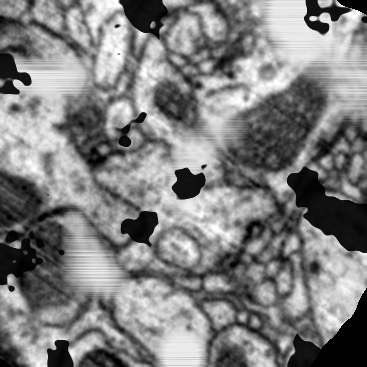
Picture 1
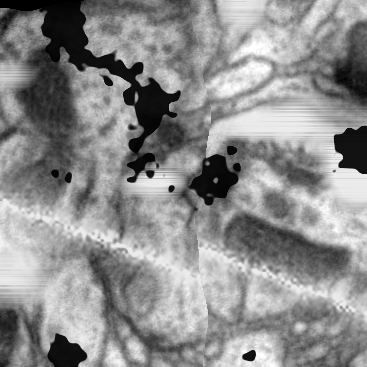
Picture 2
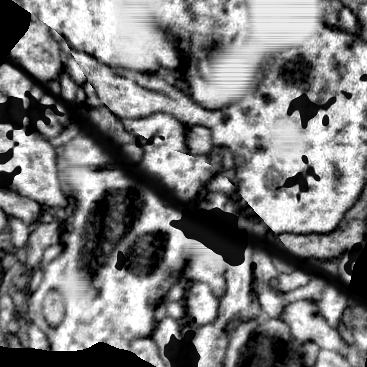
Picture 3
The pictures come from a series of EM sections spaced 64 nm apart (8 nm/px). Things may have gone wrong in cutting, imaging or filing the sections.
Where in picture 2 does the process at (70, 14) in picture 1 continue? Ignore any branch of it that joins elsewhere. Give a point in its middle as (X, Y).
(234, 33)

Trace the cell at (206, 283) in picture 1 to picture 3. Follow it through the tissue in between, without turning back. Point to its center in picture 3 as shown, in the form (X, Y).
(68, 89)

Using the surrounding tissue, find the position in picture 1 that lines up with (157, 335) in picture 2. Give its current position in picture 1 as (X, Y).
(221, 260)

